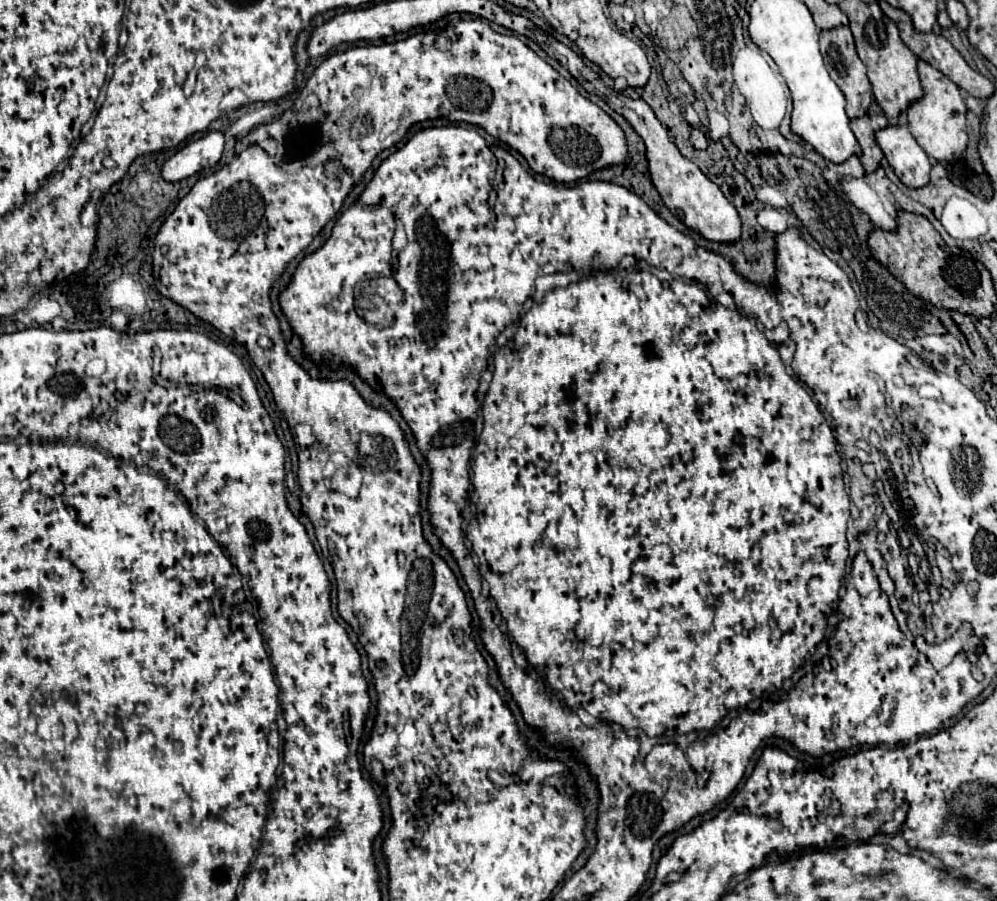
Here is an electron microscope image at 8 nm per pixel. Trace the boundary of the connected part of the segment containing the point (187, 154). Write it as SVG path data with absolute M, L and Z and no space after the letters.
M208 132L198 140L188 142L162 166L162 178L166 182L180 182L200 170L218 164L224 150L224 134Z

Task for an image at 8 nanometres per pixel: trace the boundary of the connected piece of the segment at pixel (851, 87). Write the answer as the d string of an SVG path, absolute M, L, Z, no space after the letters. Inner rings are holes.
M840 26L836 30L822 30L820 34L820 52L824 56L824 64L826 70L830 74L830 78L838 84L838 88L842 90L842 94L846 96L846 114L848 118L862 118L872 102L872 86L870 80L866 76L866 66L862 64L862 60L856 54L856 46L854 46L854 38L848 26Z

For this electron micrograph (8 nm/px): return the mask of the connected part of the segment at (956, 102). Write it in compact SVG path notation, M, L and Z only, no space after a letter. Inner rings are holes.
M918 62L918 74L922 82L924 96L908 108L908 126L916 142L924 148L924 152L934 158L936 162L956 162L962 158L968 146L968 132L966 132L966 104L960 88L940 74L936 68L928 66L926 62Z

